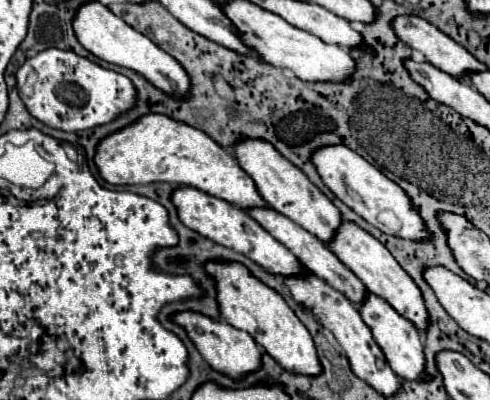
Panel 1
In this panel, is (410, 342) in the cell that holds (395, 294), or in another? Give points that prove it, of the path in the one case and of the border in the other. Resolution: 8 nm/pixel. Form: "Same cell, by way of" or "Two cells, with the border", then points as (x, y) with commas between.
Two cells, with the border (370, 292), (381, 299), (385, 299), (399, 315), (409, 319), (423, 333)

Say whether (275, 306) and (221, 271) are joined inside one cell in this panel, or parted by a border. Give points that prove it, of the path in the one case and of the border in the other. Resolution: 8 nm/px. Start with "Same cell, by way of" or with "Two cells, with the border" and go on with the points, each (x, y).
Same cell, by way of (239, 303)

